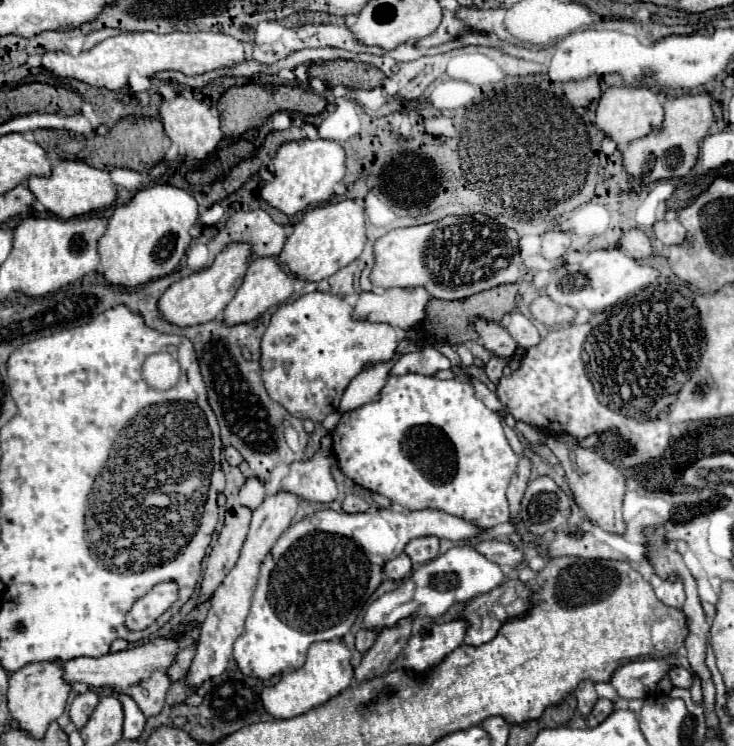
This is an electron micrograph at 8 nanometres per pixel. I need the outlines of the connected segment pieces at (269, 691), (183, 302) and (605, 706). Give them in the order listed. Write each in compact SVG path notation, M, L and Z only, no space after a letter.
M327 640L327 642L315 642L311 644L307 652L307 662L303 668L289 672L283 676L275 686L265 688L261 692L263 706L269 714L275 718L295 718L299 714L305 714L317 706L329 702L337 694L349 688L353 680L353 666L351 666L351 650L343 640Z
M231 242L223 252L217 254L215 262L199 272L193 272L187 278L181 278L179 282L171 284L165 294L159 300L161 314L177 326L193 326L201 322L209 322L213 318L219 318L225 310L225 306L233 300L235 292L243 284L245 270L249 268L253 258L253 248L247 242Z
M599 698L597 704L593 706L591 714L587 716L587 726L597 726L597 722L601 722L601 718L607 718L611 714L611 710L613 710L613 702Z

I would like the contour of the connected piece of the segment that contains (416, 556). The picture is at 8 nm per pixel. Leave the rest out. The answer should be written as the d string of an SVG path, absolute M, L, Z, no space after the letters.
M423 536L423 538L413 538L405 546L405 554L419 564L425 564L433 560L439 554L439 540L435 536Z

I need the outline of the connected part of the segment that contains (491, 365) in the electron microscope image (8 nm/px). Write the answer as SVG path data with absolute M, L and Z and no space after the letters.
M491 356L489 358L489 362L485 364L485 372L487 372L487 376L497 384L497 378L501 378L503 376L503 368L507 366L507 362L509 362L509 358L499 358L499 356Z

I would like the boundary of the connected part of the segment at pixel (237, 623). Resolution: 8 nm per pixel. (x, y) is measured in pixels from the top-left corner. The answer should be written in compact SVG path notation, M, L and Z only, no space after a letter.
M279 490L275 494L269 494L263 500L263 504L257 510L253 510L249 536L243 544L241 556L239 556L235 568L225 576L225 580L221 582L221 586L215 590L215 594L211 598L211 608L207 612L207 618L205 618L203 626L201 626L197 652L195 652L193 664L191 664L191 668L187 672L187 678L185 678L185 682L189 686L197 688L201 682L225 672L225 668L231 660L233 642L243 632L243 624L245 624L245 618L249 614L251 594L253 594L257 578L259 578L259 564L265 558L265 554L271 550L271 546L277 542L281 532L291 524L291 518L295 516L295 512L299 508L299 502L301 502L301 498L297 494L293 494L289 490Z

